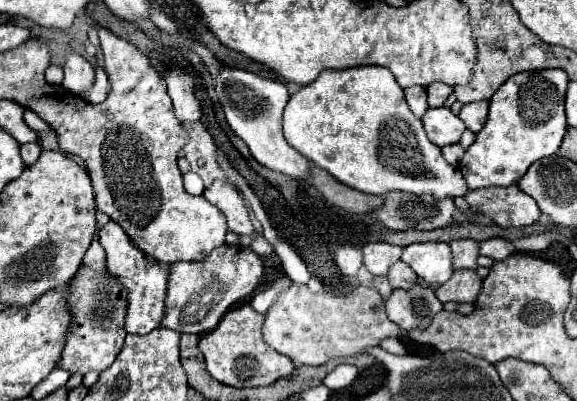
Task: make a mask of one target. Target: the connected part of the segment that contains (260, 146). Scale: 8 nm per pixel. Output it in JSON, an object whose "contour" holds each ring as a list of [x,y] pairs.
{"contour":[[[224,69],[220,73],[216,93],[224,107],[230,129],[250,147],[254,159],[260,165],[294,179],[306,179],[310,175],[308,159],[304,159],[298,151],[294,151],[286,143],[282,133],[282,111],[290,97],[284,83],[258,77],[256,73],[242,69]]]}

